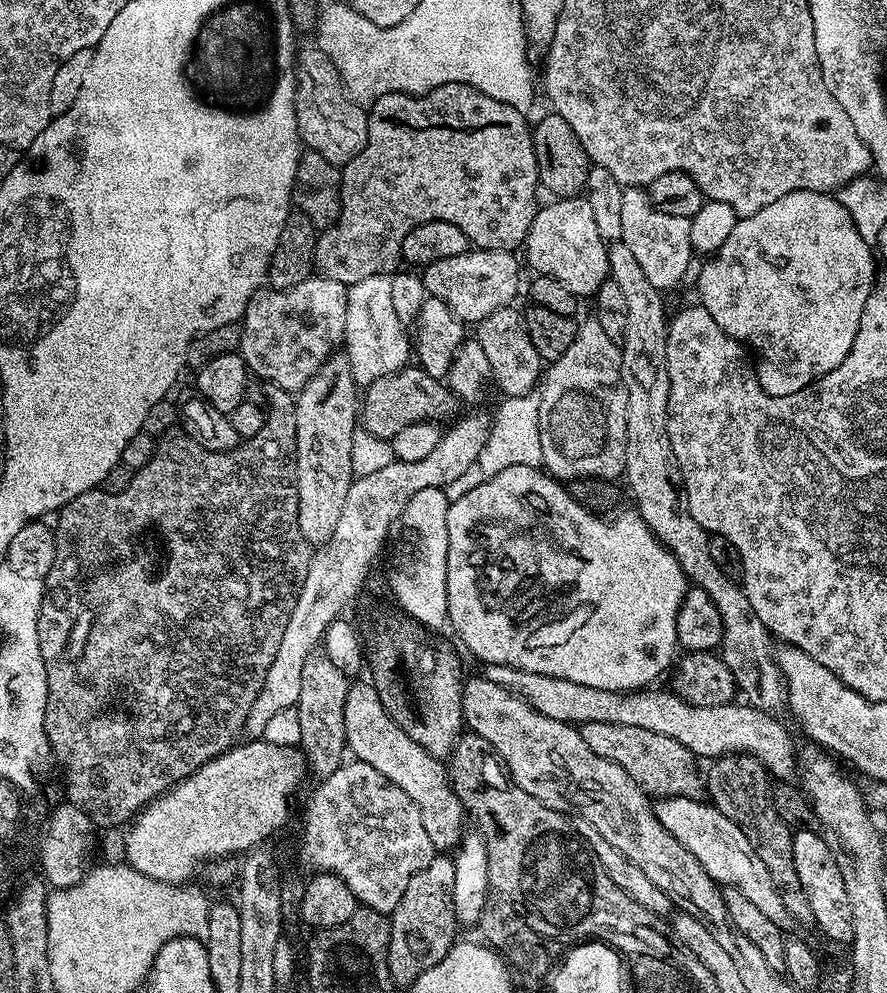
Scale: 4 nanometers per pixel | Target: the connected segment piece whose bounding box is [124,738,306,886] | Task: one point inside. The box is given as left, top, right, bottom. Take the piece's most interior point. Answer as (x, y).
(231, 804)

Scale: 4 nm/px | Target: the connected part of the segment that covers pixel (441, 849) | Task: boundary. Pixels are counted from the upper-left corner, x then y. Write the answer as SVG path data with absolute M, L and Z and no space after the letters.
M353 683L348 689L348 697L345 702L345 742L347 751L355 759L366 762L366 766L374 766L374 770L378 770L378 774L390 778L390 782L394 782L394 786L398 786L398 790L402 790L402 794L406 794L406 798L410 798L410 802L414 802L414 806L418 806L418 814L422 814L422 827L425 828L433 849L437 853L448 854L453 851L451 848L459 846L460 839L464 836L466 813L464 804L452 789L452 781L448 779L447 767L437 757L431 756L422 746L418 746L418 742L414 742L414 738L410 738L406 734L406 730L402 730L402 726L398 726L398 722L394 722L394 718L390 718L390 714L384 708L383 702L378 698L376 689L372 687L371 683Z

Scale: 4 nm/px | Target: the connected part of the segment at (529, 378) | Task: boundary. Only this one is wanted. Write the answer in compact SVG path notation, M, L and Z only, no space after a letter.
M509 306L494 310L494 314L480 321L474 338L482 342L482 350L490 362L495 387L501 388L504 396L526 396L541 383L542 361L538 350L534 350L534 342L530 342L523 315L514 309L515 307Z

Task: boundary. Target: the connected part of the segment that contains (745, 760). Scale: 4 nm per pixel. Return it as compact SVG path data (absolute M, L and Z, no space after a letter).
M743 754L719 757L711 764L712 768L706 772L706 794L709 801L750 839L758 858L770 870L771 881L774 882L789 917L794 922L796 920L804 926L813 927L813 911L810 902L805 901L805 890L798 879L797 870L794 869L793 833L772 806L770 777L765 768L752 757Z

